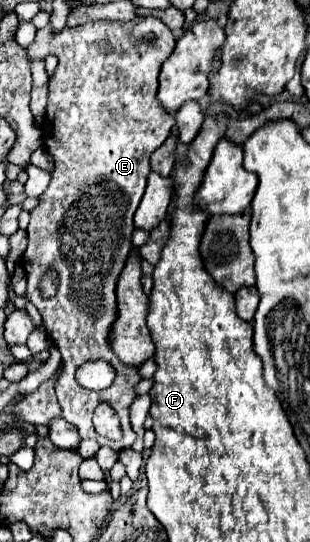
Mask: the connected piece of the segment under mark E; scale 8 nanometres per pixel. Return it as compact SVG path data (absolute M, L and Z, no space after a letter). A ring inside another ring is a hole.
M149 17L149 21L137 19L131 23L107 19L89 21L77 27L65 27L59 33L55 33L49 23L47 27L37 31L35 41L27 47L29 63L45 59L47 55L55 55L59 59L57 73L49 81L47 115L41 127L43 145L53 155L55 169L47 191L41 195L41 203L31 211L31 223L27 227L29 245L23 253L23 267L27 271L29 283L27 295L29 301L39 309L49 337L53 339L55 347L61 351L63 357L63 375L59 377L55 387L63 419L77 427L81 439L95 439L99 445L107 445L115 451L131 447L137 439L137 433L133 431L129 421L129 409L137 397L135 387L141 381L141 375L139 367L125 365L117 359L107 339L117 319L117 281L133 247L133 213L143 197L147 175L151 173L149 159L151 153L165 143L175 123L173 115L163 113L161 103L157 101L157 75L163 61L173 53L173 49L175 35L163 21L157 21L155 17ZM49 271L55 271L59 279L55 299L45 299L39 291L39 283ZM87 359L107 359L115 367L117 379L109 389L89 391L77 383L75 371ZM99 401L111 403L111 407L121 415L121 441L109 441L95 433L91 419Z

